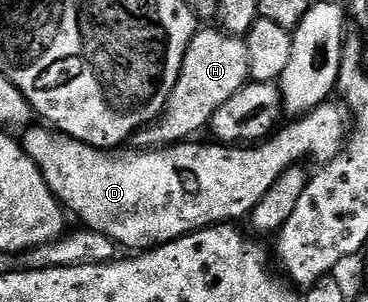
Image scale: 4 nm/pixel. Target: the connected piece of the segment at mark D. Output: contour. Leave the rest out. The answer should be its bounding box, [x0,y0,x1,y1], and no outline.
[20,101,348,253]

